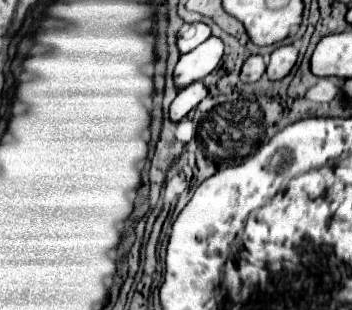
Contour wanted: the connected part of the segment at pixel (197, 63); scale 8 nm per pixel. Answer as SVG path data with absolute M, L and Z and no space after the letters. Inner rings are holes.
M208 37L194 51L180 57L180 61L174 67L174 85L178 89L184 89L194 81L202 81L206 75L210 75L218 67L222 53L224 53L222 39Z

